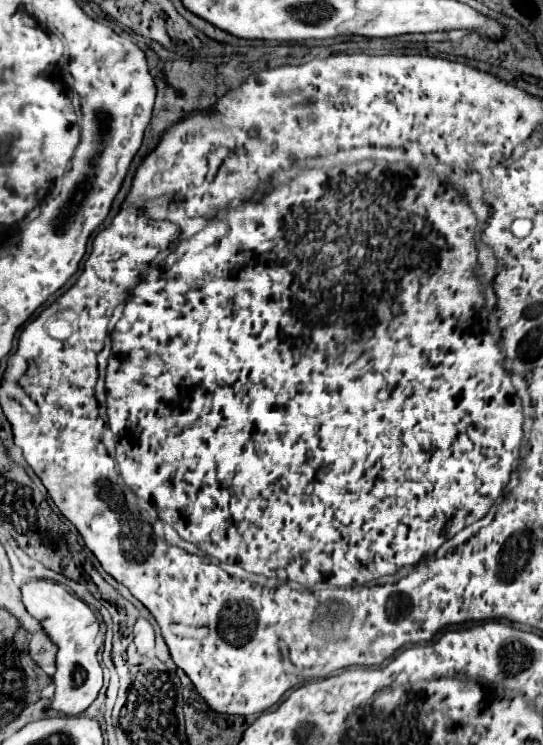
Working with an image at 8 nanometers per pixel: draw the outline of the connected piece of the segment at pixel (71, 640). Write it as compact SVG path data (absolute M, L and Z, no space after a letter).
M34 579L22 587L22 603L26 611L40 621L44 631L56 643L56 673L52 683L56 687L50 709L64 717L78 717L86 711L102 689L102 667L98 663L98 621L92 609L66 591L60 583L48 579Z

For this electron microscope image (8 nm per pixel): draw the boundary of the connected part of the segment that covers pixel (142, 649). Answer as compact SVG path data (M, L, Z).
M138 619L134 623L134 643L140 655L150 655L154 651L154 629L148 619Z

